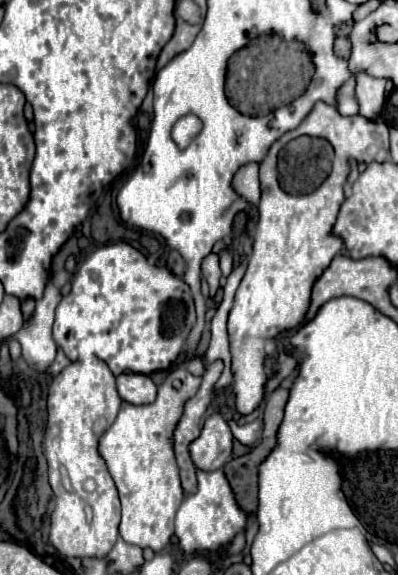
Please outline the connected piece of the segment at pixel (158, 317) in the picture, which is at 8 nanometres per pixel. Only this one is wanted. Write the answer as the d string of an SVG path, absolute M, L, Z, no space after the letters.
M121 241L99 247L93 255L85 257L71 283L71 293L61 299L53 325L53 339L71 361L79 361L87 353L93 353L109 365L113 375L121 375L125 371L149 375L171 367L195 323L191 291L179 277L175 277L167 267L149 265L145 255Z

